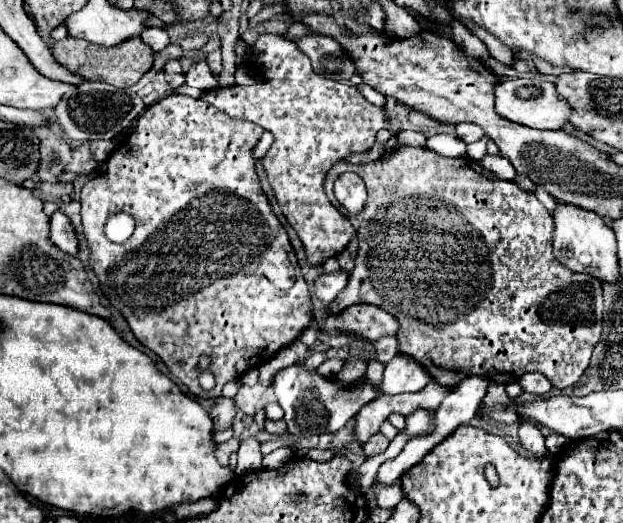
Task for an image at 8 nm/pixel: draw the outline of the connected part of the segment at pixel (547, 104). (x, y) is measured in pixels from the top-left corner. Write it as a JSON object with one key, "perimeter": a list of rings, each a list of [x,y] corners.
{"perimeter":[[[543,76],[543,80],[507,78],[495,86],[495,110],[499,116],[537,130],[561,130],[571,118],[571,106],[559,96],[555,84]]]}

